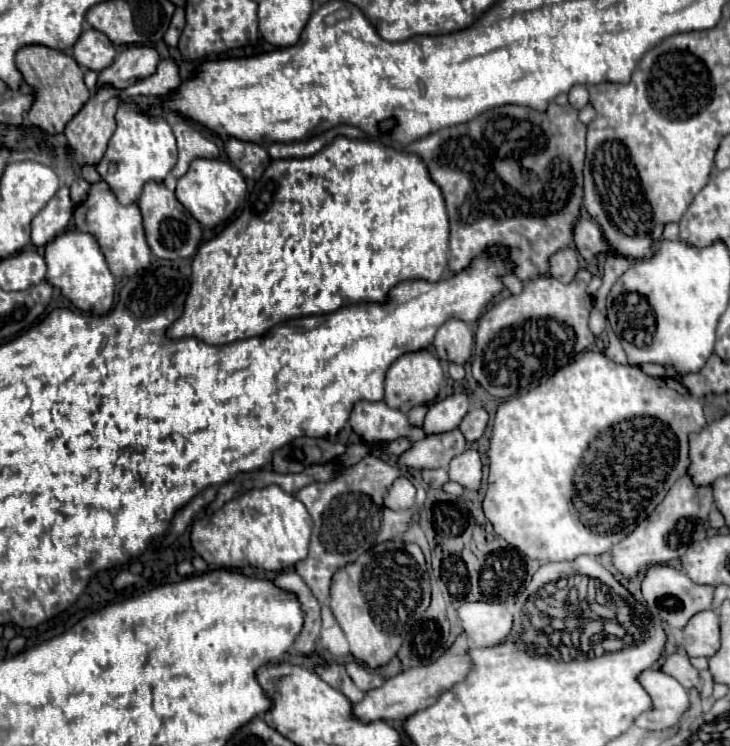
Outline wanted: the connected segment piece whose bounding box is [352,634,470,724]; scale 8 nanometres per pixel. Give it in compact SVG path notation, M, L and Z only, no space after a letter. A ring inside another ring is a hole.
M462 634L452 644L452 648L446 650L436 662L432 662L428 666L418 666L418 668L404 670L398 676L384 682L384 686L368 690L364 694L364 700L352 706L352 716L362 724L370 724L370 722L376 722L376 720L390 722L390 720L406 720L408 716L432 706L444 690L450 690L456 682L462 682L464 676L468 674L468 670L470 670L468 648L470 648L468 640Z

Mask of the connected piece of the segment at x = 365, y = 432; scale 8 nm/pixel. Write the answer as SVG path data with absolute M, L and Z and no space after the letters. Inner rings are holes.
M356 402L352 412L350 412L348 424L366 442L394 442L398 438L408 438L410 442L418 442L420 438L426 436L420 426L410 424L406 414L390 408L386 402Z

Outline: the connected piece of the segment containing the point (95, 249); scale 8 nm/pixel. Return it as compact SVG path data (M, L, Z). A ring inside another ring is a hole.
M68 230L46 246L46 278L82 312L106 314L114 304L114 276L106 264L98 240L92 234Z

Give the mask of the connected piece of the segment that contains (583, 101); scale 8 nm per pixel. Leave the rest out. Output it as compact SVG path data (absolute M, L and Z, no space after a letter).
M574 86L568 92L568 100L570 100L570 106L574 106L576 110L582 110L588 104L588 92L586 92L586 88L584 86Z

